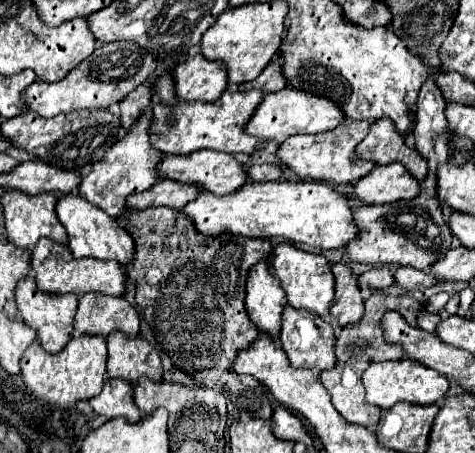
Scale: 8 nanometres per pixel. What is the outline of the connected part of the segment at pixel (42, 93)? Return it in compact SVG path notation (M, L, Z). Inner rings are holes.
M128 41L108 43L98 47L88 59L76 65L64 79L56 83L34 81L28 85L22 91L22 101L26 105L24 111L32 111L44 119L50 119L58 113L68 113L74 109L108 109L112 103L122 101L136 85L142 85L142 81L150 79L154 69L156 59L146 49Z

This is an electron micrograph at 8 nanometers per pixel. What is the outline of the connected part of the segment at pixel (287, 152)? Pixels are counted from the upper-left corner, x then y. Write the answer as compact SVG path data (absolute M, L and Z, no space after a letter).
M342 119L342 123L336 129L316 133L316 135L292 135L288 137L280 147L278 147L278 161L286 165L292 173L296 173L302 179L312 179L312 181L324 181L330 185L340 185L340 183L352 183L364 177L366 173L372 171L374 163L372 161L358 161L354 155L356 145L366 137L370 123L366 119L354 121L354 119Z

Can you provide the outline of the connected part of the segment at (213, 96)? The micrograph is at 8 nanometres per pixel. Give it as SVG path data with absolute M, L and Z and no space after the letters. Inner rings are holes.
M202 55L176 63L170 75L176 97L184 101L216 101L228 83L226 65L222 61L208 61Z

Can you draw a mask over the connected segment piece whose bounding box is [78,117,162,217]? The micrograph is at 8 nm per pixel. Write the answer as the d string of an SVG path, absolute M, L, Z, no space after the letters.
M140 117L138 125L134 125L134 129L130 129L120 141L116 141L108 149L108 153L96 165L92 165L92 171L82 179L78 187L84 199L100 207L110 217L118 217L118 213L126 209L126 197L130 193L146 191L158 181L158 173L154 173L154 165L158 163L158 157L162 157L162 153L154 151L154 147L150 145L148 127L150 127L150 119Z

